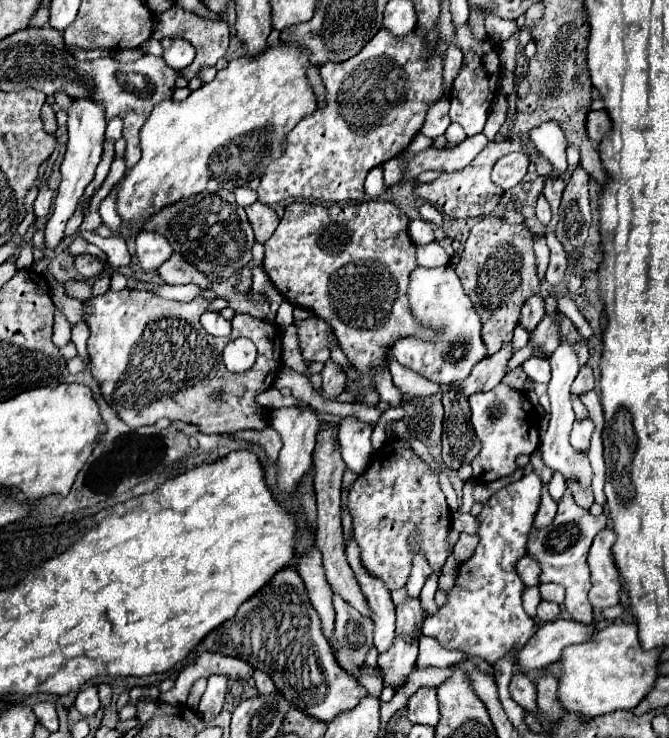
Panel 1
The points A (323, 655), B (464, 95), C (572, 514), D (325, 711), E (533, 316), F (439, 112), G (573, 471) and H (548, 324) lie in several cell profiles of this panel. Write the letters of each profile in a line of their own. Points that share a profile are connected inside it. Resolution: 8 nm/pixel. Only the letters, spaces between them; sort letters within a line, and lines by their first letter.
A D
B
C
E
F
G
H

